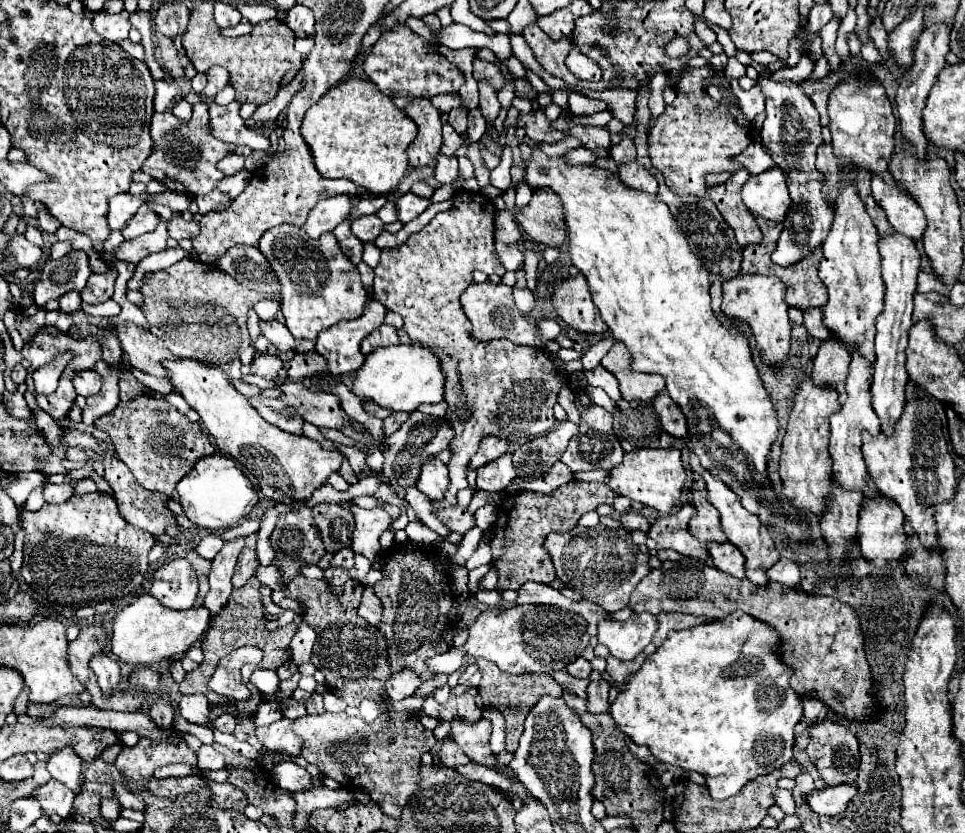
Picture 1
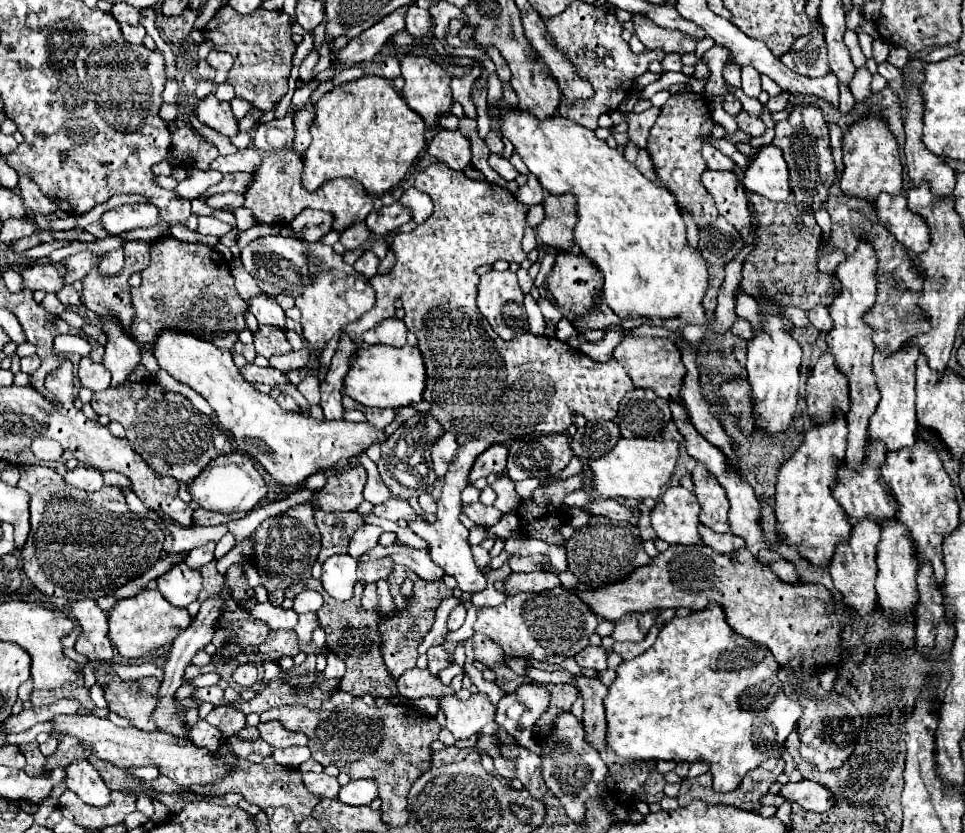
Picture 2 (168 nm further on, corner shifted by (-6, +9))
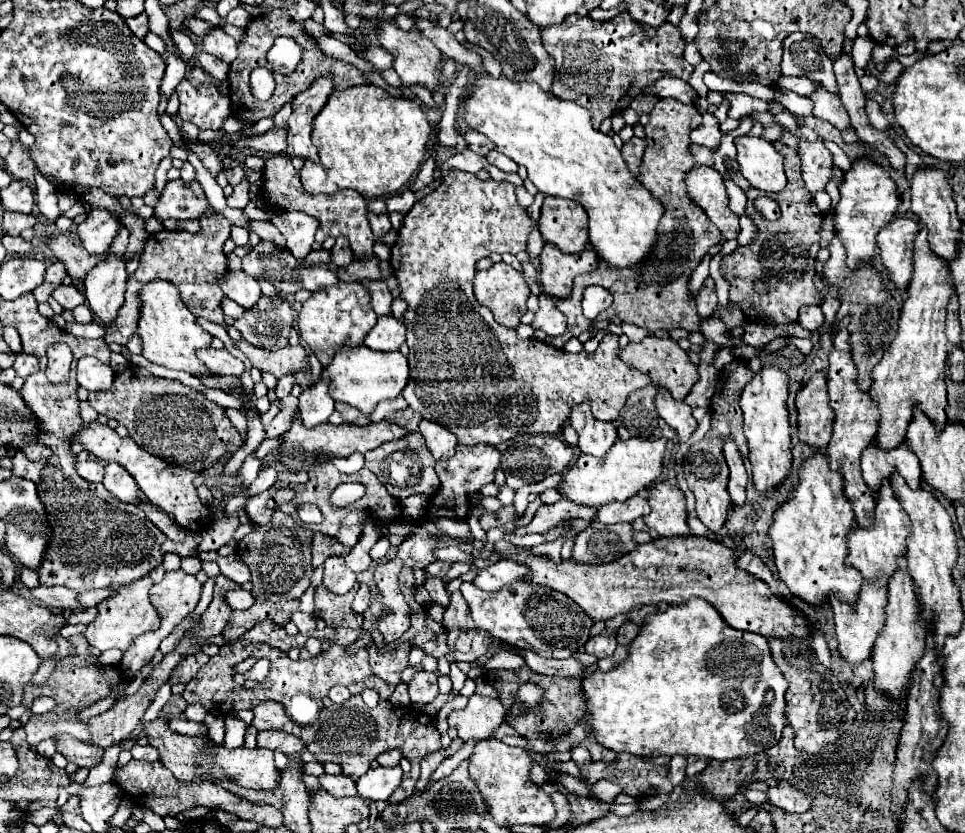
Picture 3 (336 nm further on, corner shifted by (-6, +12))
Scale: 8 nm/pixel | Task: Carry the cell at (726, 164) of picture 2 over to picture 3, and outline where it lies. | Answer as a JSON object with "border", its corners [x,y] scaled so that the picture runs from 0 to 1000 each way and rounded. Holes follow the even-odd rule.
{"border":[[[716,172],[714,181],[720,188],[722,198],[739,198],[739,181],[737,179],[731,179],[731,176],[724,176],[724,174]]]}

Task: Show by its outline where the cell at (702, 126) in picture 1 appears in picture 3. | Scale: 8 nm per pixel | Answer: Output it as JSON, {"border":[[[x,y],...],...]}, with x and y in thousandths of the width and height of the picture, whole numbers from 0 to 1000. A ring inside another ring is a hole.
{"border":[[[685,119],[673,136],[673,148],[668,150],[670,179],[660,215],[664,222],[668,222],[668,227],[673,227],[673,232],[677,232],[677,236],[683,236],[683,241],[689,246],[689,256],[683,265],[681,299],[677,299],[677,304],[673,304],[673,313],[668,313],[668,318],[660,318],[660,323],[631,323],[621,309],[621,318],[615,328],[604,328],[598,333],[592,357],[575,361],[577,371],[588,381],[588,395],[594,405],[615,390],[602,373],[604,349],[610,342],[623,342],[635,354],[635,366],[619,381],[621,385],[639,381],[646,388],[666,393],[675,400],[683,395],[710,395],[718,400],[724,395],[724,378],[720,369],[722,352],[716,352],[712,342],[733,299],[747,289],[747,277],[733,263],[731,256],[726,256],[718,241],[714,241],[710,227],[710,210],[722,198],[714,184],[714,160],[722,150],[726,150],[726,136],[722,128],[710,126],[702,119]]]}

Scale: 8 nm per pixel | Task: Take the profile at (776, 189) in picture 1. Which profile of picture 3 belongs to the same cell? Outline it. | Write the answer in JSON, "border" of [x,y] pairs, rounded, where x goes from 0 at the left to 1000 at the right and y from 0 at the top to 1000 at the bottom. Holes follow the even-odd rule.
{"border":[[[762,164],[764,176],[764,196],[768,210],[778,220],[778,224],[789,227],[797,234],[809,232],[816,222],[811,208],[811,188],[803,181],[803,176],[791,164]]]}

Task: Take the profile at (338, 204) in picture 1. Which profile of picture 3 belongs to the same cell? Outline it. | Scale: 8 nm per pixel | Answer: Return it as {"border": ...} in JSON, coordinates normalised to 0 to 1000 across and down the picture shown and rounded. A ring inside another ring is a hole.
{"border":[[[293,253],[283,256],[281,268],[293,280],[297,297],[306,311],[316,311],[320,306],[326,289],[326,277],[331,273],[331,265],[326,261],[310,253]]]}

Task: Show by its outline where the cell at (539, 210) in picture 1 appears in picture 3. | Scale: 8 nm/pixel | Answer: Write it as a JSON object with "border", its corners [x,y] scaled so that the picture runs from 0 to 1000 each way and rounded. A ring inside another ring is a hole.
{"border":[[[565,236],[556,270],[563,287],[575,292],[583,304],[598,304],[610,297],[606,251],[596,241]]]}

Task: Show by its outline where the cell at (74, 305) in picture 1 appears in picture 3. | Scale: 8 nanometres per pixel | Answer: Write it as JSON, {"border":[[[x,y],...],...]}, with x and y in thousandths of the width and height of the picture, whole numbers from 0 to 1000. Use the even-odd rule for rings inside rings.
{"border":[[[61,342],[61,345],[53,352],[53,357],[55,357],[65,371],[69,371],[69,373],[76,373],[78,369],[82,369],[82,366],[88,364],[88,354],[86,354],[78,342],[72,342],[72,345]]]}

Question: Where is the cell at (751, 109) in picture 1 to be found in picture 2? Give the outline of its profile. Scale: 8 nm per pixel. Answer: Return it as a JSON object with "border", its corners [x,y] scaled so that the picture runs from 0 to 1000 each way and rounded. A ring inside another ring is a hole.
{"border":[[[769,132],[763,139],[763,146],[767,156],[770,156],[773,161],[778,161],[779,164],[791,162],[795,155],[788,142],[773,136],[772,132]]]}

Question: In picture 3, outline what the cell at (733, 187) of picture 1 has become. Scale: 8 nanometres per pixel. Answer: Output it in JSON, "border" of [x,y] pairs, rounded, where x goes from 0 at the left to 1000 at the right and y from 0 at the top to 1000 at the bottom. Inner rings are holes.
{"border":[[[718,200],[710,212],[712,232],[722,244],[735,265],[739,265],[751,287],[766,282],[766,263],[753,248],[753,229],[749,212],[739,200]]]}

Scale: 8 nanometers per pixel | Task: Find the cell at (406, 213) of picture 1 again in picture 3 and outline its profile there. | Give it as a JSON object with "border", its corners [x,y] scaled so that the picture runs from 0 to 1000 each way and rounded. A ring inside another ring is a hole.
{"border":[[[382,256],[382,270],[387,275],[387,282],[389,287],[395,287],[399,285],[403,277],[405,277],[405,268],[403,268],[403,258],[389,258],[389,256]]]}

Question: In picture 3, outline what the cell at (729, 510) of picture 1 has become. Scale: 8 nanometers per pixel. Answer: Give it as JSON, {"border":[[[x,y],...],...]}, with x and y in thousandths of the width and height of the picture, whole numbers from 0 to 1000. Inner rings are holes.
{"border":[[[681,465],[679,491],[683,501],[702,517],[704,529],[712,529],[716,520],[722,515],[722,505],[716,498],[716,489],[710,481],[702,481],[689,465]]]}

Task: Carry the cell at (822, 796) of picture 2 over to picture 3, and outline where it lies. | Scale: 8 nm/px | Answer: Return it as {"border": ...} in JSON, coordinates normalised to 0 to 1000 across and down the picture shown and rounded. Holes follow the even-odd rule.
{"border":[[[807,938],[805,945],[799,945],[795,950],[795,964],[816,976],[834,976],[836,971],[840,971],[840,957],[832,954],[828,947],[824,947],[816,938]]]}

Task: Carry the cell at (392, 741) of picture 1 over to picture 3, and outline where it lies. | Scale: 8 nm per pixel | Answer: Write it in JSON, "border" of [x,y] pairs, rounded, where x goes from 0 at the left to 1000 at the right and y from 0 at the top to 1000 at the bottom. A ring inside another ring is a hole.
{"border":[[[366,834],[364,839],[360,839],[355,846],[345,846],[341,851],[335,851],[331,863],[322,870],[308,870],[304,868],[295,854],[293,846],[287,842],[273,842],[270,846],[266,846],[262,851],[262,866],[260,873],[264,873],[266,878],[275,878],[275,875],[283,875],[283,878],[295,878],[299,882],[312,885],[316,890],[316,897],[326,904],[331,909],[333,916],[345,914],[351,916],[355,921],[358,930],[370,930],[370,928],[378,928],[380,921],[389,914],[389,909],[401,899],[407,897],[416,897],[420,902],[420,909],[426,914],[426,926],[418,933],[418,940],[413,942],[413,947],[405,954],[405,964],[416,964],[420,962],[420,957],[428,954],[432,933],[434,933],[434,916],[440,906],[451,904],[457,899],[457,882],[451,873],[451,866],[426,849],[411,849],[403,842],[393,842],[391,849],[380,849],[374,839],[374,834]]]}

